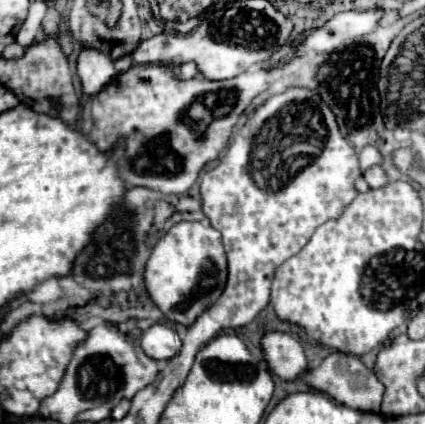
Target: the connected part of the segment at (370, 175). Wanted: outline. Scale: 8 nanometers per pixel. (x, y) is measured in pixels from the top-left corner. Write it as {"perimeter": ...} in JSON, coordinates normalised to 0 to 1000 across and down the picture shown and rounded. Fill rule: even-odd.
{"perimeter":[[[875,392],[875,396],[866,396],[856,406],[856,425],[866,429],[871,443],[894,443],[894,439],[908,434],[908,410],[904,410],[904,401],[894,392]]]}

